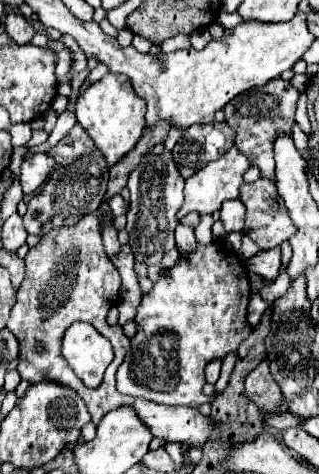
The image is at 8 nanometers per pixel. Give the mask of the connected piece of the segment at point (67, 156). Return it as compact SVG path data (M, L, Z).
M76 124L56 146L48 150L48 154L56 160L56 166L68 166L94 150L96 146L92 144L92 138L84 132L84 128L80 128L80 124Z

